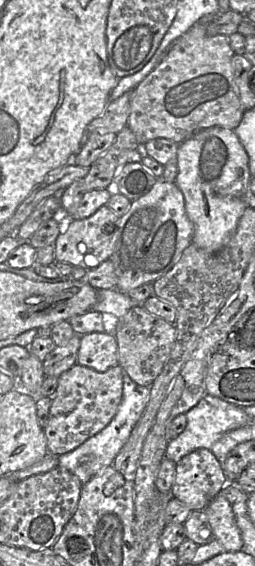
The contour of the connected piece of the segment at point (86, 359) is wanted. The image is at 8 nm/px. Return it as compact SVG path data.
M91 332L80 336L77 364L97 372L118 365L118 346L114 333Z

